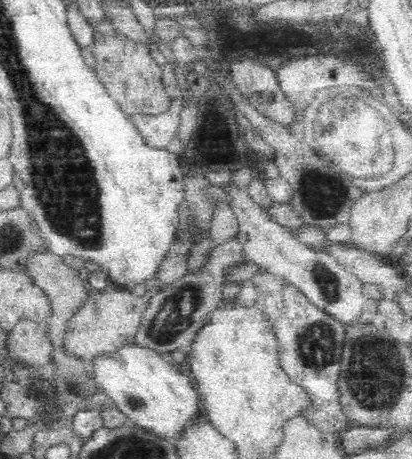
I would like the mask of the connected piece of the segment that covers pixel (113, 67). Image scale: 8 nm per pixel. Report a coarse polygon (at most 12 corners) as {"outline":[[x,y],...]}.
{"outline":[[95,31],[98,81],[122,112],[160,114],[167,96],[150,44]]}

